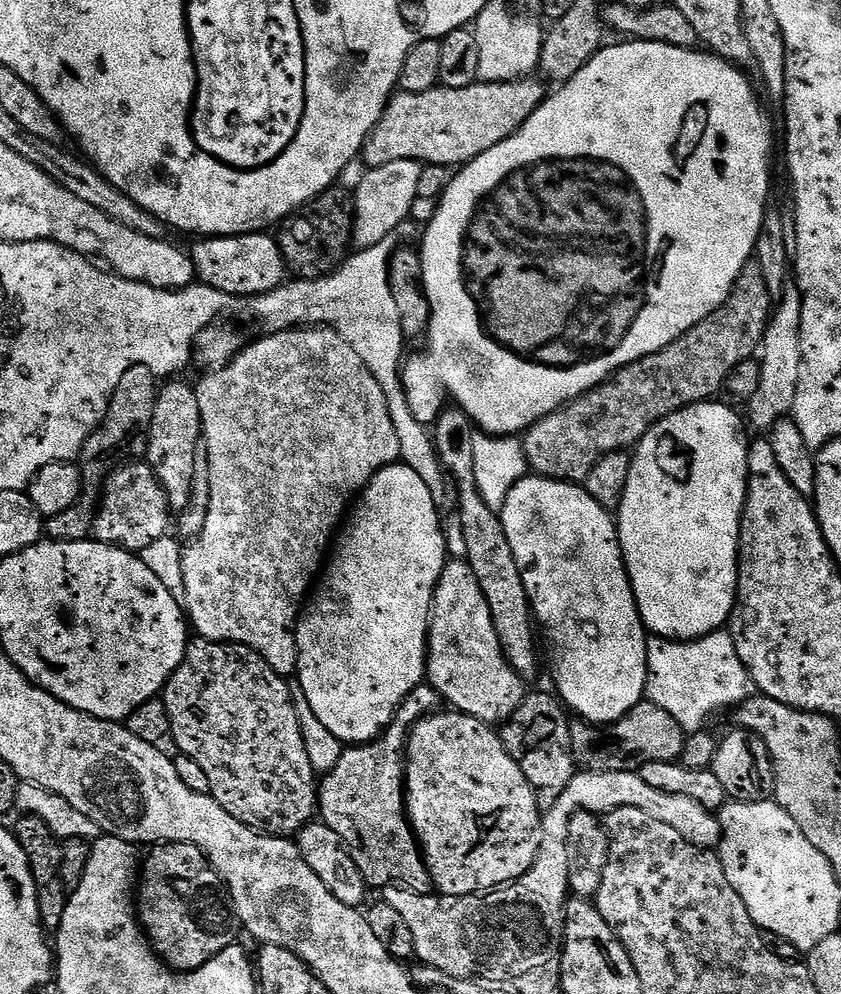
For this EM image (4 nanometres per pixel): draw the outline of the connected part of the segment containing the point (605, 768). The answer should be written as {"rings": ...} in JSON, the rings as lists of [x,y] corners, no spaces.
{"rings":[[[647,702],[636,704],[629,710],[627,716],[623,716],[613,724],[589,724],[588,721],[579,718],[571,721],[570,742],[572,743],[572,757],[581,769],[590,772],[639,772],[646,762],[670,762],[679,761],[684,749],[685,731],[681,724],[674,722],[662,706],[654,706]]]}

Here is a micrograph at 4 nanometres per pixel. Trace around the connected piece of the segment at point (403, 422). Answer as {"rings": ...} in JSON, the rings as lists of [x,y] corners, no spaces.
{"rings":[[[395,235],[388,236],[378,246],[370,246],[353,251],[345,259],[343,265],[327,276],[317,280],[293,279],[285,282],[265,296],[253,296],[247,301],[248,312],[256,320],[264,320],[269,333],[286,332],[293,328],[305,326],[327,326],[332,328],[366,362],[370,374],[378,378],[382,390],[386,394],[386,408],[390,410],[390,420],[394,422],[394,430],[398,433],[400,460],[430,490],[430,498],[434,498],[434,506],[442,514],[448,514],[454,508],[454,496],[450,491],[450,480],[441,467],[433,444],[433,433],[426,429],[425,421],[414,418],[412,402],[404,389],[402,365],[406,360],[406,337],[402,330],[402,318],[398,318],[398,306],[394,302],[394,294],[390,294],[388,281],[388,263],[392,253],[398,247]]]}

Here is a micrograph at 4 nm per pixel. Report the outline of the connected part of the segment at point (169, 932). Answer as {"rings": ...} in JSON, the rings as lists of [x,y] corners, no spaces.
{"rings":[[[157,844],[147,849],[142,871],[138,876],[138,919],[153,952],[169,968],[182,973],[192,972],[210,962],[222,950],[237,943],[238,921],[232,905],[232,896],[216,869],[193,844]]]}

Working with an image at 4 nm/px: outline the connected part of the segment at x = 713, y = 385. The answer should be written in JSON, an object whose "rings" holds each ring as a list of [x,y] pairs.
{"rings":[[[749,262],[734,282],[730,294],[720,308],[714,309],[702,322],[698,322],[686,334],[679,336],[670,346],[642,358],[638,362],[618,369],[609,379],[604,380],[597,388],[583,392],[578,399],[543,416],[537,424],[528,427],[523,433],[524,453],[528,467],[535,475],[545,476],[551,480],[569,482],[587,481],[590,470],[600,459],[611,452],[623,452],[639,444],[640,440],[658,422],[670,414],[688,408],[691,404],[702,404],[713,399],[721,391],[734,366],[738,362],[753,359],[761,347],[764,331],[774,312],[774,298],[766,290],[766,278],[762,278],[762,266]]]}

